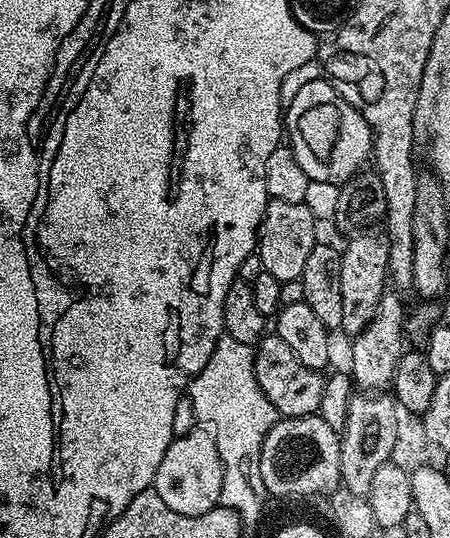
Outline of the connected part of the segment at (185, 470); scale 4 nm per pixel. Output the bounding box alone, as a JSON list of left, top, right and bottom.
[153,426,222,517]

